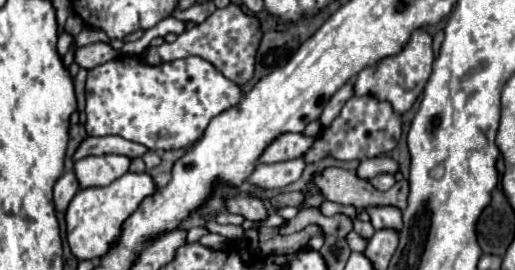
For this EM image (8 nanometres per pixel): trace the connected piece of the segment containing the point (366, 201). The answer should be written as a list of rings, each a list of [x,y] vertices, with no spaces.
[[[327,167],[321,173],[315,173],[313,181],[323,193],[323,197],[333,203],[353,205],[355,209],[367,209],[373,205],[393,205],[403,211],[407,207],[409,185],[405,179],[395,183],[389,191],[381,193],[369,181],[359,179],[351,171],[339,167]]]

